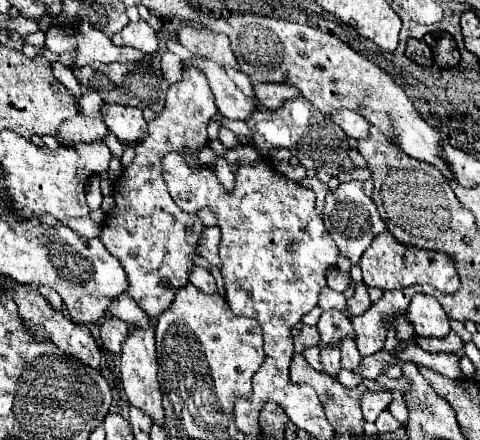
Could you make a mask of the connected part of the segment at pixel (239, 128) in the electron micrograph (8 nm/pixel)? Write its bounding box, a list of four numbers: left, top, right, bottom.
[215,116,251,138]

